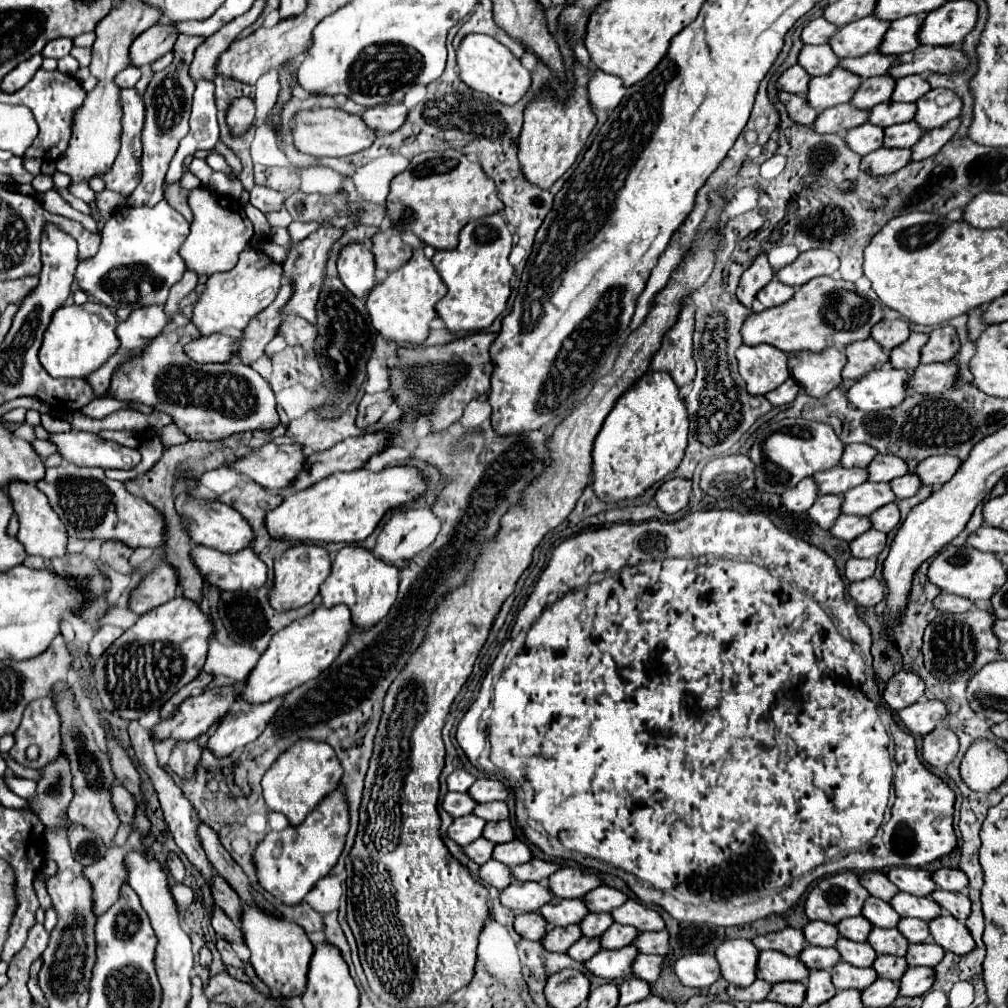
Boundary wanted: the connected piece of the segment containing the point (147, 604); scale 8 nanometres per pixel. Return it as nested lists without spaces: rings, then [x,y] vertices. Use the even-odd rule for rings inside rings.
[[[163,562],[131,594],[131,610],[141,616],[141,614],[145,614],[145,612],[149,612],[149,610],[153,610],[153,608],[169,602],[171,598],[175,598],[177,590],[179,590],[177,570],[173,570],[173,566],[169,566],[167,562]]]

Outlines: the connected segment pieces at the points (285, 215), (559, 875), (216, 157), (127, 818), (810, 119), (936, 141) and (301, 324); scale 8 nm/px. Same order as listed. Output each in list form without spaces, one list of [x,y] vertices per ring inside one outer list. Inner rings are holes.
[[[285,208],[279,210],[279,212],[267,214],[267,220],[269,220],[271,226],[289,226],[291,224],[291,216],[289,216],[289,212]]]
[[[561,868],[549,876],[549,892],[557,898],[581,898],[599,884],[595,874],[581,868]]]
[[[211,152],[209,156],[207,156],[207,160],[205,160],[213,170],[221,170],[221,172],[227,172],[227,174],[231,174],[231,168],[229,168],[229,164],[225,162],[225,158],[221,156],[221,154],[217,154],[217,152]]]
[[[113,782],[113,790],[109,790],[109,792],[111,792],[111,798],[113,798],[113,808],[117,810],[117,816],[121,818],[121,824],[131,824],[133,814],[135,814],[133,796],[117,782]]]
[[[779,92],[781,94],[781,100],[787,108],[787,114],[789,118],[793,118],[793,122],[797,124],[803,124],[803,126],[811,126],[817,118],[817,110],[809,108],[809,104],[805,102],[803,96],[795,96],[795,94],[787,94],[785,92]]]
[[[959,118],[949,120],[945,126],[939,126],[935,130],[923,132],[919,142],[911,146],[911,160],[915,162],[915,160],[925,160],[929,156],[935,156],[941,150],[941,146],[945,146],[953,138],[957,128],[959,128]]]
[[[295,318],[289,322],[283,322],[279,328],[279,334],[283,336],[283,340],[289,346],[297,346],[297,344],[305,344],[305,342],[313,342],[317,338],[317,328],[315,324],[303,320],[303,318]]]

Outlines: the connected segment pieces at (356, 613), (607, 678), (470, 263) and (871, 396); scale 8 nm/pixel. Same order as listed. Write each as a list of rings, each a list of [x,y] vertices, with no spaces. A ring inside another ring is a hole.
[[[345,546],[333,560],[331,576],[321,586],[323,606],[333,608],[337,604],[345,604],[351,610],[351,618],[355,626],[371,628],[375,626],[397,598],[397,584],[399,584],[399,568],[373,558],[373,552],[361,546]]]
[[[699,510],[671,524],[649,520],[649,522],[635,524],[617,523],[609,527],[589,528],[573,538],[567,538],[555,548],[549,566],[545,568],[545,572],[541,574],[534,588],[522,609],[518,611],[505,647],[503,644],[482,680],[477,698],[467,710],[467,714],[463,716],[463,720],[459,722],[455,738],[471,764],[476,762],[476,767],[481,769],[483,766],[477,763],[479,754],[482,752],[480,757],[483,757],[485,753],[491,753],[489,760],[492,764],[490,768],[485,769],[485,772],[494,774],[494,770],[497,773],[499,768],[517,780],[525,796],[525,808],[529,818],[537,820],[549,836],[557,836],[561,842],[558,848],[556,842],[547,842],[547,838],[541,842],[541,838],[537,838],[537,830],[531,830],[525,824],[523,834],[527,836],[527,840],[539,846],[547,856],[559,858],[559,860],[573,860],[584,869],[595,869],[604,874],[619,876],[625,880],[629,890],[643,904],[657,904],[679,922],[703,922],[703,924],[727,928],[727,926],[743,926],[743,924],[767,918],[769,914],[787,912],[791,906],[797,904],[797,900],[805,894],[805,890],[809,888],[813,880],[823,878],[827,874],[835,874],[841,870],[867,872],[867,870],[881,870],[891,866],[921,868],[949,854],[955,848],[957,838],[953,830],[953,802],[955,802],[953,790],[941,778],[937,778],[923,766],[923,762],[917,758],[913,736],[903,732],[895,720],[889,722],[889,732],[891,732],[895,748],[889,746],[889,736],[879,720],[877,706],[863,692],[865,661],[873,661],[870,652],[871,632],[867,624],[861,624],[861,618],[855,612],[855,604],[847,598],[845,584],[839,576],[835,560],[827,556],[823,550],[817,550],[815,546],[799,538],[793,538],[787,532],[781,532],[777,526],[773,526],[773,522],[765,514],[761,512],[739,514],[731,510]],[[607,570],[619,570],[619,572],[589,584],[595,572],[607,572]],[[548,607],[549,610],[541,614],[543,608]],[[843,628],[849,630],[849,640],[841,636],[839,630]],[[490,707],[493,708],[493,712],[491,728],[488,731],[487,723],[482,715]],[[891,758],[897,762],[895,774],[891,768]],[[891,780],[893,780],[893,788],[897,788],[895,790],[897,798],[891,810],[891,818],[885,824],[885,834],[883,834],[885,852],[883,854],[877,854],[871,850],[861,852],[861,846],[871,842],[879,826],[883,824],[881,818],[887,808]],[[693,874],[709,874],[709,898],[707,898],[707,892],[705,894],[701,892],[699,898],[705,902],[693,900],[691,904],[687,904],[679,900],[675,886],[679,882],[685,882]]]
[[[491,214],[469,222],[461,230],[457,248],[435,252],[433,266],[439,270],[439,276],[449,290],[437,304],[437,312],[451,332],[485,330],[505,310],[511,294],[509,280],[513,276],[513,266],[509,264],[511,246],[513,236],[507,230],[507,222],[501,214]]]
[[[897,368],[871,370],[849,388],[847,398],[855,408],[865,412],[893,408],[907,398],[909,376],[911,372]]]

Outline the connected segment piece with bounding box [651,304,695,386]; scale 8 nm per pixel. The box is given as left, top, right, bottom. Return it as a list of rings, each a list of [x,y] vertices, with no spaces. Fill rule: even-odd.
[[[689,304],[681,306],[677,324],[663,336],[661,348],[653,356],[653,370],[665,370],[673,376],[677,386],[685,386],[695,378],[693,360],[693,308]]]

